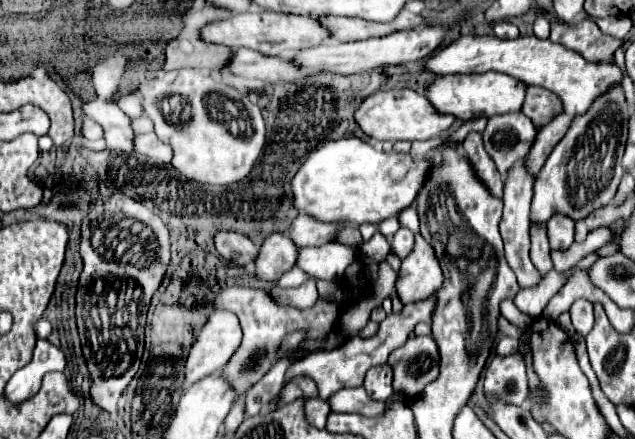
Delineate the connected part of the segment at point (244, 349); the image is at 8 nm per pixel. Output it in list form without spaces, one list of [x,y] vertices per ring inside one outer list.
[[[244,286],[224,288],[214,300],[214,308],[234,312],[240,318],[244,330],[242,344],[224,370],[224,376],[232,382],[232,386],[236,386],[238,394],[250,390],[280,360],[278,346],[288,332],[306,328],[308,338],[322,338],[338,328],[338,318],[340,318],[340,310],[336,308],[336,304],[328,304],[324,298],[318,300],[316,308],[298,310],[290,306],[276,306],[276,302],[272,302],[272,298],[264,290],[244,288]]]

